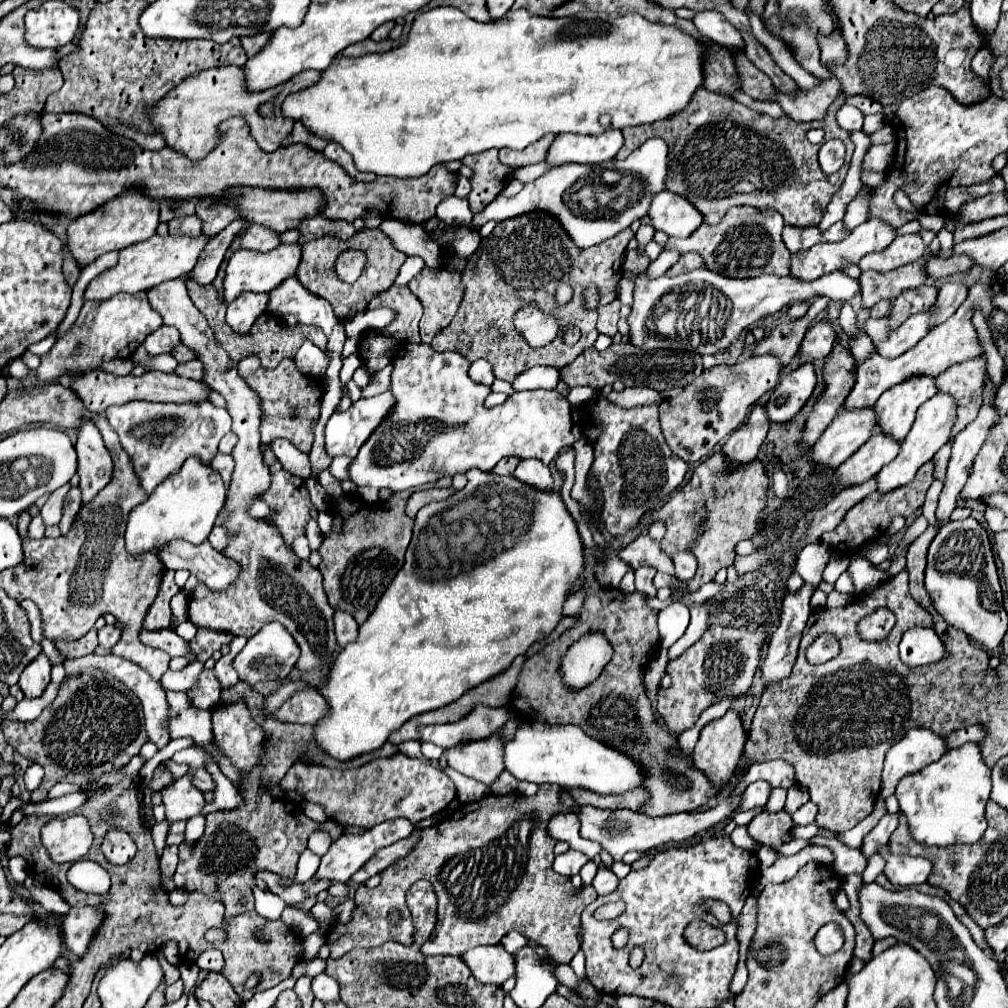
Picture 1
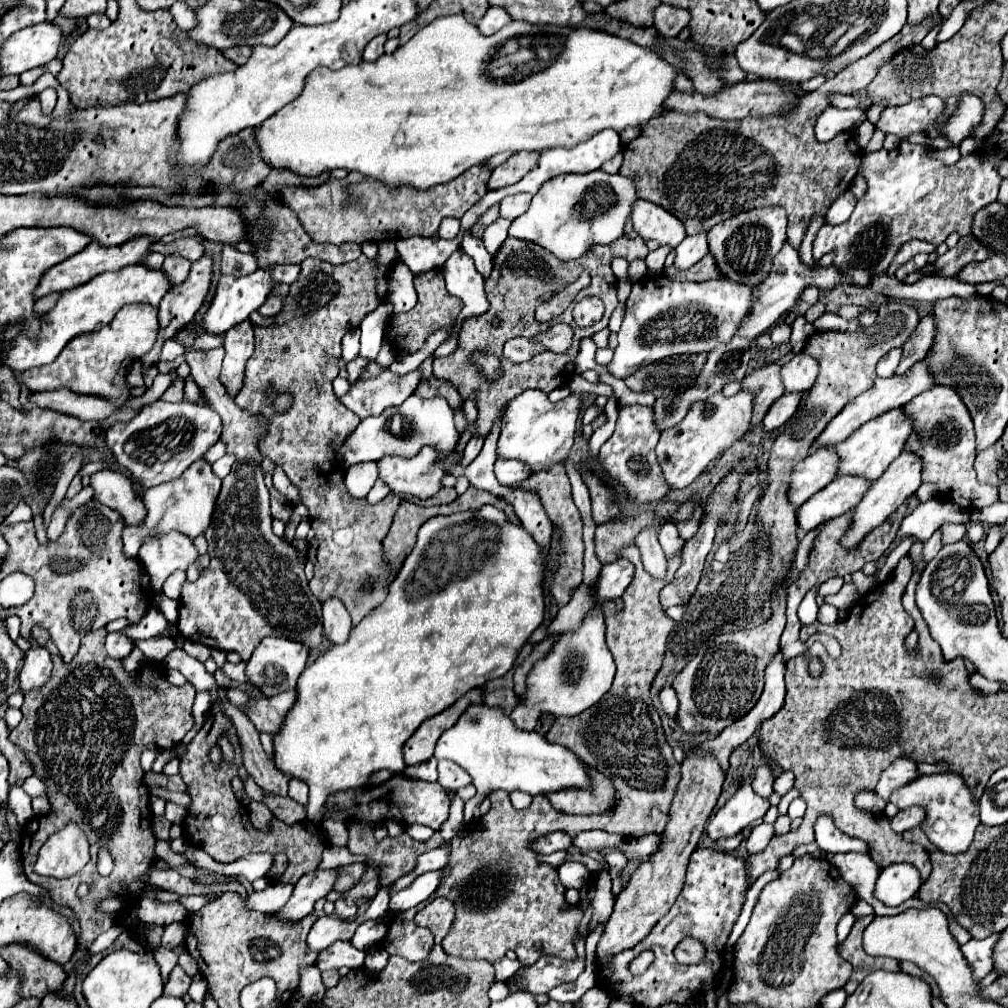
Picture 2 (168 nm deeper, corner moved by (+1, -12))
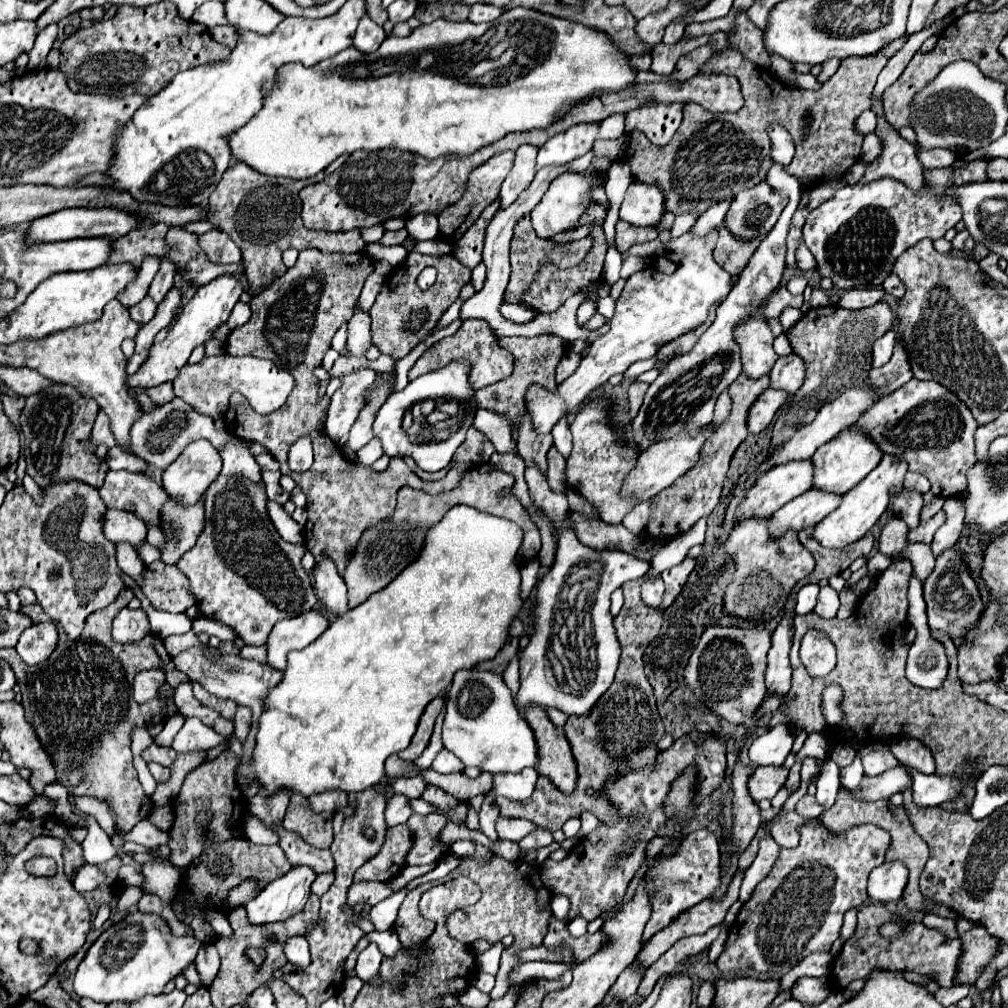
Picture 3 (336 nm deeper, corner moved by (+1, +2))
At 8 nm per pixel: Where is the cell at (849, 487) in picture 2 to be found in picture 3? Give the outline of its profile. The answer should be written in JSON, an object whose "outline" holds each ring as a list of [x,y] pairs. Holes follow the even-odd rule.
{"outline":[[[809,489],[807,493],[795,497],[787,505],[783,505],[771,517],[771,537],[781,537],[787,529],[801,531],[807,525],[817,525],[823,517],[827,517],[835,507],[839,507],[843,495],[837,493],[821,493],[821,489]]]}

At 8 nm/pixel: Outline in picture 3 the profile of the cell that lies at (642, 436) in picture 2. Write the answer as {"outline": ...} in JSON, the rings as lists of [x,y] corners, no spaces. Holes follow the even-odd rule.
{"outline":[[[639,381],[631,383],[631,387],[627,391],[627,415],[629,415],[629,419],[637,417],[639,407],[643,405],[643,397],[645,397],[647,389],[649,389],[649,383],[639,383]]]}

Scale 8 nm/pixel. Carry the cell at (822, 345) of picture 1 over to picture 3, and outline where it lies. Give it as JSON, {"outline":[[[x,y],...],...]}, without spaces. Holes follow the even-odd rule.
{"outline":[[[791,353],[785,357],[779,357],[777,363],[771,369],[771,387],[783,389],[789,393],[795,393],[805,381],[805,361]]]}

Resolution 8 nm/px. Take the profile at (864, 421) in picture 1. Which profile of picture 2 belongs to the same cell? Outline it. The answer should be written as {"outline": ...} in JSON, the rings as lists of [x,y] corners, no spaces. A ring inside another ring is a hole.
{"outline":[[[825,447],[823,451],[811,451],[807,459],[795,465],[789,485],[787,497],[789,503],[797,509],[811,495],[827,487],[835,479],[835,451],[833,447]]]}

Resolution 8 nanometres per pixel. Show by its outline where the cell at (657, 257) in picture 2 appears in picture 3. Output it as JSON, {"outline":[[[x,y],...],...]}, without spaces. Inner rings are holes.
{"outline":[[[681,215],[681,217],[677,217],[675,223],[673,223],[673,229],[671,229],[671,237],[681,237],[683,233],[687,233],[693,227],[695,219],[697,217],[693,217],[693,215]]]}

